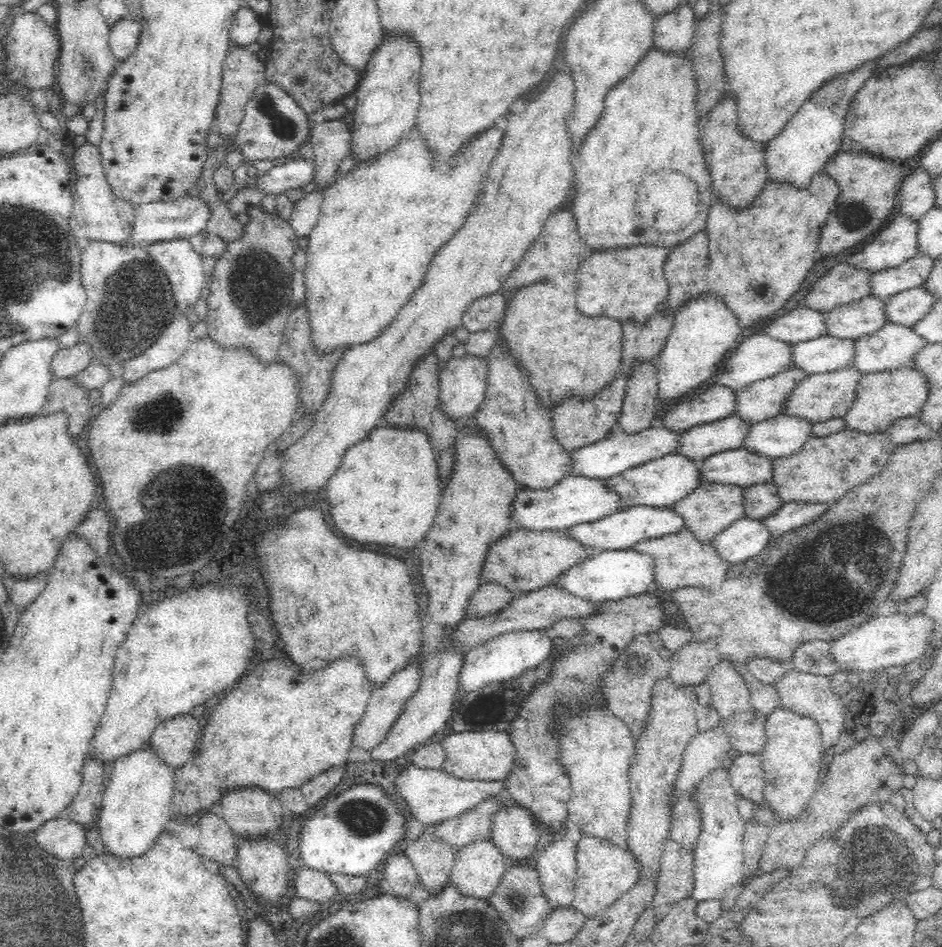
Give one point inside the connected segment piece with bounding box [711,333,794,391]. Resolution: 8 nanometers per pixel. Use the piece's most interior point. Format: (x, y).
(756, 357)

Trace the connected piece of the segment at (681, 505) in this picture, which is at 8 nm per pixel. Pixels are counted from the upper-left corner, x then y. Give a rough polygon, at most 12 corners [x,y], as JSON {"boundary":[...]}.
{"boundary":[[704,482],[671,508],[702,543],[746,517],[744,487]]}

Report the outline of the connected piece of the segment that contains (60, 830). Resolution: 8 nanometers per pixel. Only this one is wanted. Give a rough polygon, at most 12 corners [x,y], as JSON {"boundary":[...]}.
{"boundary":[[63,815],[34,841],[55,858],[80,862],[88,829]]}

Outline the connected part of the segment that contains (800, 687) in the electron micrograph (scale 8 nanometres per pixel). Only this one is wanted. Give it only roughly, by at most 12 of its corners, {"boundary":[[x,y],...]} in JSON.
{"boundary":[[789,668],[781,704],[817,720],[821,746],[838,744],[842,703],[829,676]]}

